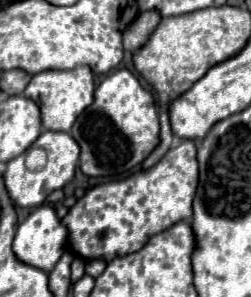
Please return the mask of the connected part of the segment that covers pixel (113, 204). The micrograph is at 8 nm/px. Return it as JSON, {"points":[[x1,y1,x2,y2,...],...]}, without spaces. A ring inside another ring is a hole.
{"points":[[181,140,177,148,171,148,149,170,139,170,125,180,113,180,89,188,61,220,69,232,65,250,83,260,111,262,113,258,139,252,155,234,169,226,181,220,189,222,199,182,195,152,191,140]]}

